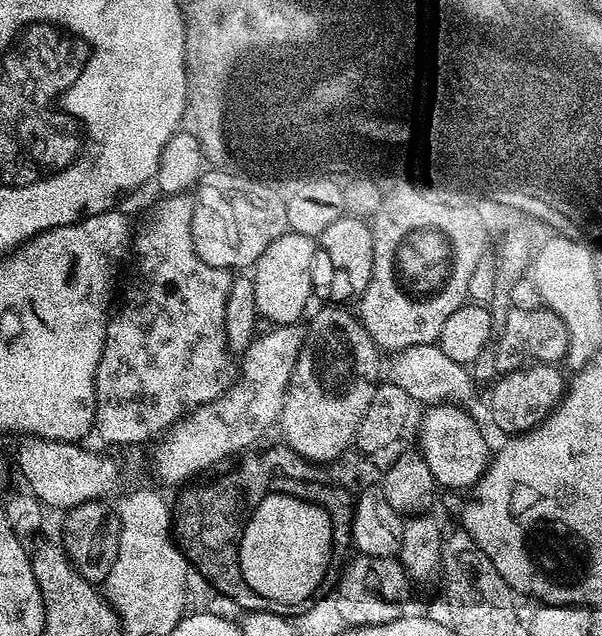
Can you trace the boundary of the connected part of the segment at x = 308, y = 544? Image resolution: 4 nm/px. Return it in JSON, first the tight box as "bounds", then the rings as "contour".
{"bounds":[240,492,332,603],"contour":[[[272,492],[269,493],[263,500],[258,503],[255,510],[252,511],[248,519],[248,527],[244,530],[244,535],[240,541],[240,564],[242,568],[242,576],[246,580],[246,584],[250,584],[250,588],[254,588],[254,592],[258,596],[266,597],[269,601],[294,603],[304,601],[307,598],[313,597],[321,589],[321,582],[324,579],[324,573],[327,572],[328,562],[331,561],[332,548],[332,526],[331,520],[328,518],[328,513],[321,506],[317,506],[312,502],[306,502],[300,496],[291,498],[288,492]]]}

